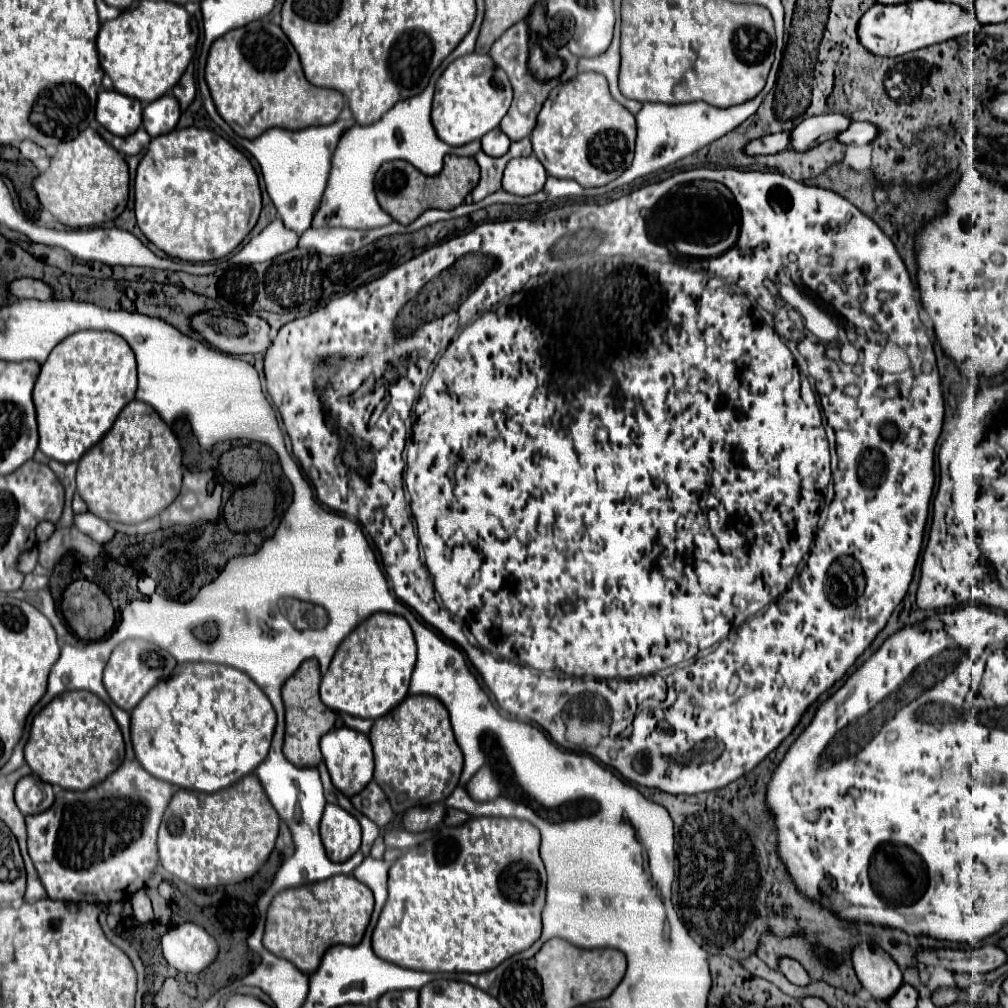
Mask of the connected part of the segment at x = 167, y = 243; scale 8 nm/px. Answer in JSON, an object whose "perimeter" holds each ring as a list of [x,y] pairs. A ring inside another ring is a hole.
{"perimeter":[[[187,127],[183,129],[176,128],[171,133],[167,133],[167,135],[159,135],[159,137],[151,139],[145,157],[141,159],[141,163],[137,167],[137,177],[135,177],[135,215],[137,215],[137,225],[143,231],[143,235],[155,247],[165,251],[169,257],[191,261],[191,263],[207,263],[207,261],[223,259],[233,249],[237,249],[241,245],[241,241],[251,233],[251,229],[255,227],[255,223],[259,219],[259,213],[261,213],[261,189],[259,189],[257,173],[255,173],[253,165],[249,163],[249,159],[239,149],[235,149],[231,143],[227,143],[221,135],[217,135],[217,133],[213,133],[207,128]]]}

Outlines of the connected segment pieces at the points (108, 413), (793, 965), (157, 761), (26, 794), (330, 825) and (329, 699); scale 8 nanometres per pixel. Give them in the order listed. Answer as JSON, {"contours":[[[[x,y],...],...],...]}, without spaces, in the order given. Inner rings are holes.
{"contours":[[[[79,331],[63,339],[41,365],[39,379],[35,383],[33,401],[37,407],[39,423],[39,449],[61,463],[79,461],[81,455],[91,449],[113,427],[121,409],[135,399],[137,391],[137,365],[133,349],[127,341],[109,331]]],[[[781,959],[779,961],[779,971],[793,983],[793,985],[799,985],[799,987],[805,987],[805,985],[809,985],[809,975],[807,975],[807,971],[795,961],[795,959]]],[[[179,663],[173,677],[163,679],[131,713],[131,741],[137,761],[157,779],[183,789],[213,793],[257,769],[267,757],[275,731],[275,711],[267,695],[243,671],[213,663]]],[[[27,775],[15,787],[15,803],[25,815],[47,811],[53,805],[53,789],[37,775]]],[[[327,805],[321,819],[321,841],[333,863],[347,861],[359,851],[361,827],[357,819],[339,805]]],[[[375,613],[369,619],[365,619],[337,649],[329,671],[323,675],[321,681],[321,701],[333,709],[343,711],[353,717],[361,719],[377,719],[389,713],[393,707],[397,707],[405,697],[411,681],[411,673],[415,667],[417,651],[415,651],[415,639],[409,623],[401,615],[393,613]]]]}

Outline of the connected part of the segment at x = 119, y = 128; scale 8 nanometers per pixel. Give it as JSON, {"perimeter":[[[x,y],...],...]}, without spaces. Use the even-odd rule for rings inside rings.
{"perimeter":[[[101,91],[97,101],[97,121],[113,135],[125,137],[141,127],[141,103],[119,91]]]}

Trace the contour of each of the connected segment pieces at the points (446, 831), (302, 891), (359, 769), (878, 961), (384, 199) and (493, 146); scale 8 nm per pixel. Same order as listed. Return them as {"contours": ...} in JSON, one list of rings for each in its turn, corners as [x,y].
{"contours":[[[[473,817],[459,827],[441,825],[431,839],[405,851],[389,869],[389,899],[381,911],[381,917],[373,931],[373,951],[399,967],[419,969],[429,973],[483,973],[495,969],[499,963],[515,953],[529,949],[541,937],[541,911],[545,907],[545,867],[539,857],[539,829],[521,819],[497,819],[497,817]]],[[[335,875],[321,883],[285,889],[269,905],[263,945],[277,957],[291,961],[303,973],[317,971],[321,957],[333,945],[359,945],[373,913],[369,887],[351,875]]],[[[349,727],[333,729],[333,731],[329,731],[327,735],[321,737],[321,753],[323,753],[323,761],[329,769],[333,785],[345,797],[357,795],[373,779],[374,757],[371,741],[369,741],[367,735],[363,735],[359,731],[353,731]]],[[[861,947],[861,951],[853,951],[853,967],[863,985],[871,993],[871,997],[879,1003],[889,1001],[897,989],[903,985],[903,973],[889,955],[869,951],[869,947]]],[[[447,155],[445,157],[445,167],[439,175],[427,177],[419,173],[411,163],[407,161],[387,161],[381,165],[375,177],[375,191],[379,205],[401,225],[413,223],[423,211],[427,209],[453,209],[459,207],[467,193],[477,185],[479,181],[479,167],[473,157],[455,157]]],[[[497,129],[497,131],[489,131],[489,135],[485,135],[485,139],[481,139],[481,145],[483,145],[483,151],[491,157],[501,157],[509,151],[509,137]]]]}

